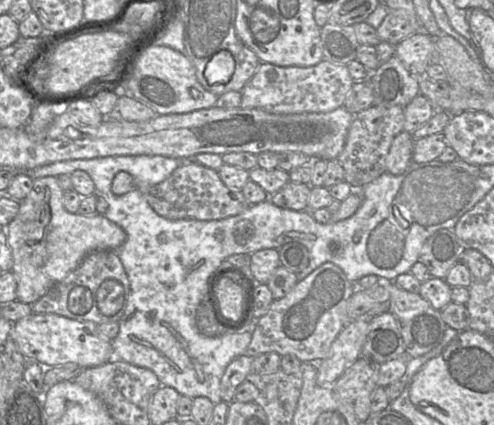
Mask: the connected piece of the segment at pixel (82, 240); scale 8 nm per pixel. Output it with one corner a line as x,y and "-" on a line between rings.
56,176
34,179
28,195
20,201
15,218
6,227
13,255
16,300
32,304
75,270
86,255
96,250
116,250
126,241
125,231
104,215
70,213
63,204
64,190

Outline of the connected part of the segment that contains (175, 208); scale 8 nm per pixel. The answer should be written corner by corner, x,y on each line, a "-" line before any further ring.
194,160
183,162
166,180
148,189
145,193
145,198
158,215
169,220
220,220
238,215
251,206
241,190
231,189
223,183
218,171
205,167

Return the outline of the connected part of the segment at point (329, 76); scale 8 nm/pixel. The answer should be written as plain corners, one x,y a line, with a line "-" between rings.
323,59
309,67
277,66
261,62
242,89
241,108
259,108
274,114
327,113
344,107
355,80
345,64

